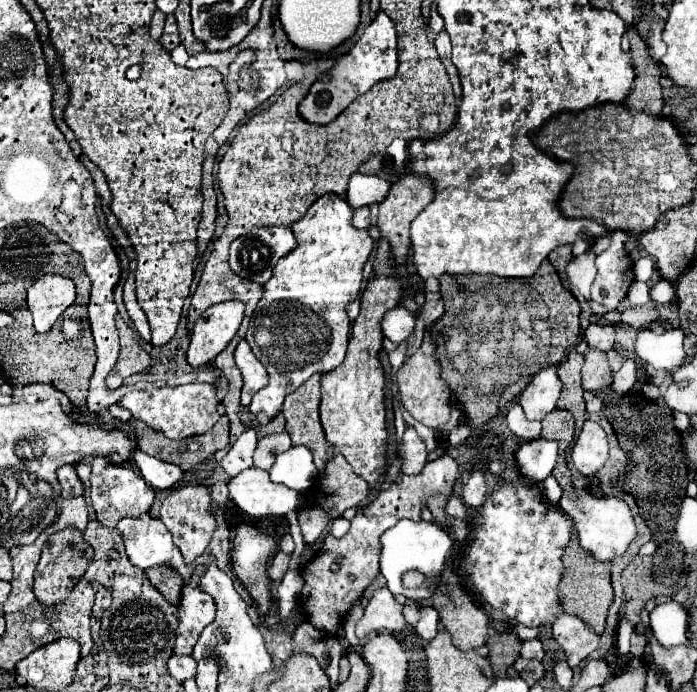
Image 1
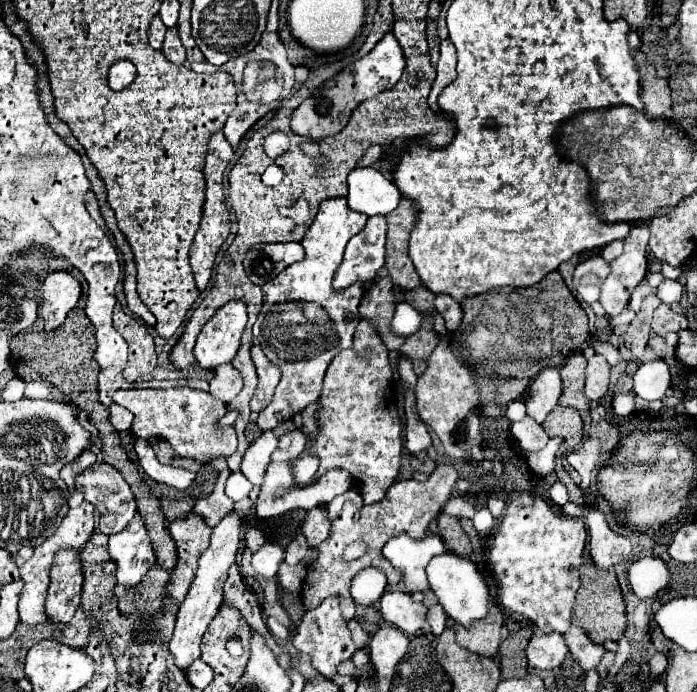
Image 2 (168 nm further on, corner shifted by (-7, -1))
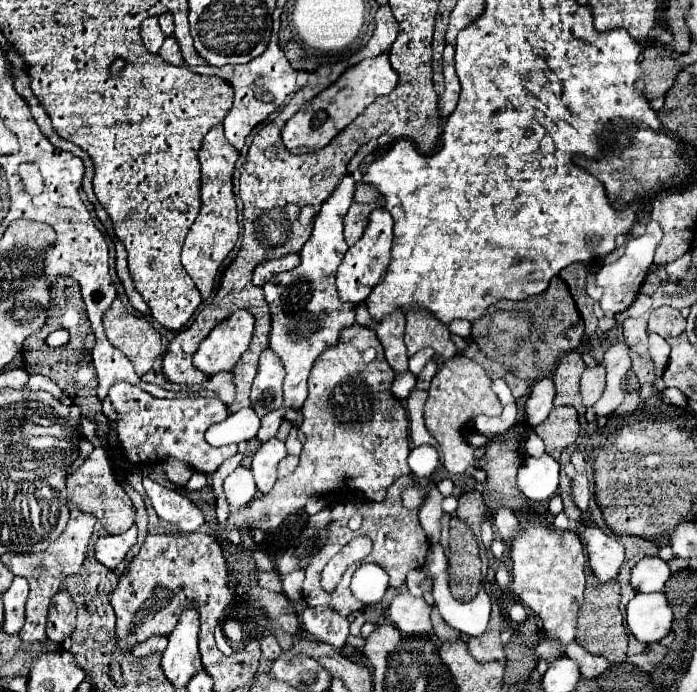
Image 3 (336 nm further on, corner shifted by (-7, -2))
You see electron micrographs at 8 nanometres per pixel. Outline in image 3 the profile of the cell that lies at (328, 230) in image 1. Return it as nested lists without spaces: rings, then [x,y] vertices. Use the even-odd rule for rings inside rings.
[[[346,174],[338,188],[330,198],[322,204],[318,216],[314,218],[314,230],[304,248],[300,250],[300,266],[290,272],[278,274],[270,282],[262,286],[266,302],[270,306],[272,316],[272,332],[270,332],[270,348],[280,358],[286,380],[284,380],[284,406],[274,410],[262,418],[262,426],[258,432],[260,442],[268,442],[276,436],[278,426],[284,418],[286,408],[300,408],[308,394],[308,374],[316,358],[330,346],[338,342],[340,330],[354,324],[354,306],[348,302],[340,302],[336,290],[336,270],[348,250],[348,244],[342,236],[342,220],[352,204],[354,194],[354,178]]]

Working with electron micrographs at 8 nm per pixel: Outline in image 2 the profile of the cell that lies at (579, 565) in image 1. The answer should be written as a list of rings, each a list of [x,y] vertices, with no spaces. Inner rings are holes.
[[[584,551],[584,563],[580,565],[580,589],[576,593],[576,603],[572,611],[572,621],[576,621],[592,641],[604,643],[604,641],[618,641],[624,635],[626,629],[626,613],[624,613],[624,601],[622,591],[616,581],[614,569],[600,569],[590,559],[588,551]]]

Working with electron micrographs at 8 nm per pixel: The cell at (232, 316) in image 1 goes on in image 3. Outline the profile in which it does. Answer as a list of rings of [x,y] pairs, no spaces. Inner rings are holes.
[[[236,310],[230,318],[220,322],[194,354],[194,366],[208,374],[232,372],[240,356],[248,350],[254,330],[252,314]]]

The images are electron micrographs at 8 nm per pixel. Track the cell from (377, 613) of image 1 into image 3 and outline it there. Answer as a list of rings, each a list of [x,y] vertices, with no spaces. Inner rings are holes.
[[[404,592],[392,600],[388,616],[400,632],[414,636],[414,634],[428,634],[432,630],[430,610],[432,608],[426,604],[422,596],[416,598],[410,592]]]

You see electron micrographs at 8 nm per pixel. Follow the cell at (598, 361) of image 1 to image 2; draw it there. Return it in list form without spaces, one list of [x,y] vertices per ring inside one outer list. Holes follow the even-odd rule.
[[[594,355],[586,367],[586,397],[600,399],[610,389],[610,365],[604,357]]]

